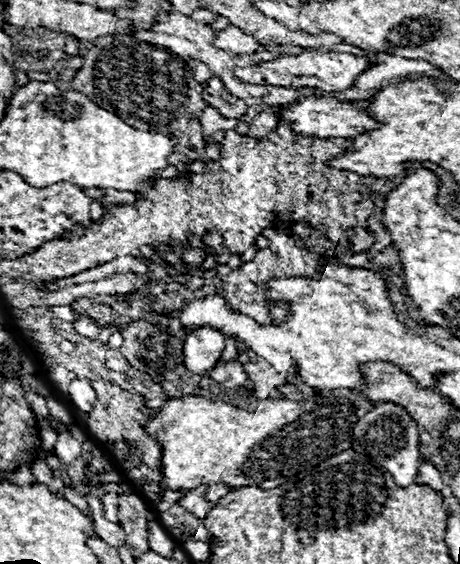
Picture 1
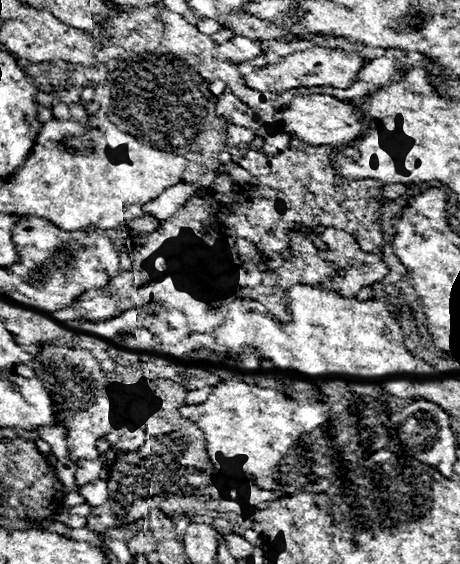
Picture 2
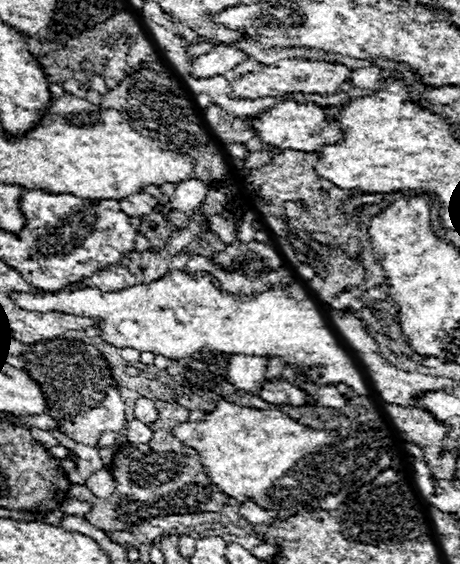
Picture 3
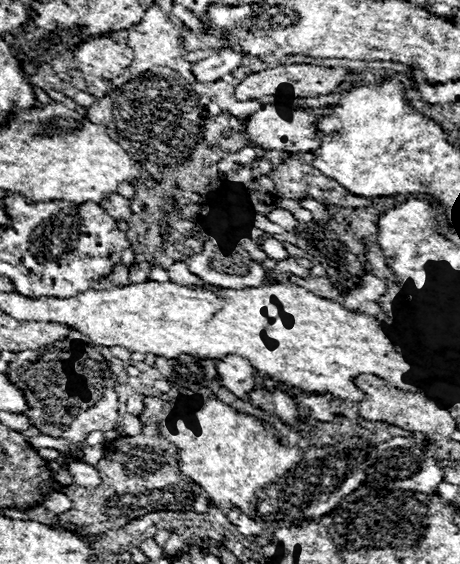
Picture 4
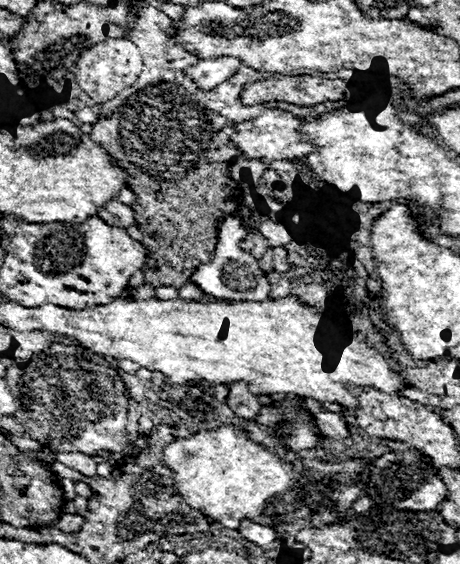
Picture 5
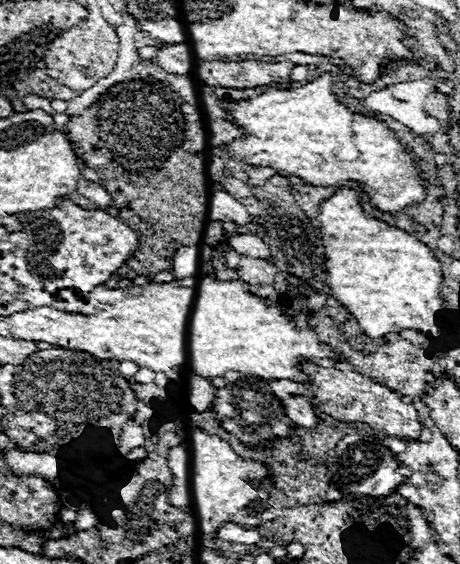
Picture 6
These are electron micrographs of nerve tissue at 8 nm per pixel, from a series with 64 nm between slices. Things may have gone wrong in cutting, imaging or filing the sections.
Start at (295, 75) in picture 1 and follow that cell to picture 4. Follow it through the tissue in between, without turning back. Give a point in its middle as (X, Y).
(299, 80)

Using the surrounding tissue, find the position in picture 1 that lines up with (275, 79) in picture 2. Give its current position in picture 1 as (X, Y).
(263, 76)

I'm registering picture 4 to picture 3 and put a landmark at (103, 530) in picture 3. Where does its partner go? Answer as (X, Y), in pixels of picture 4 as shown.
(90, 525)

